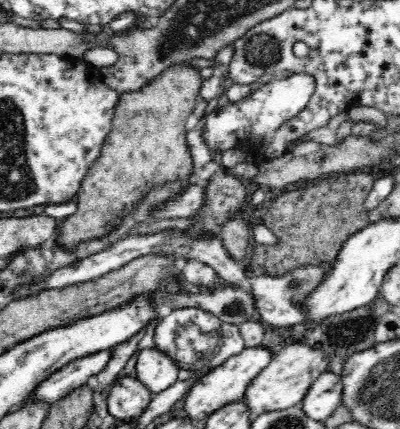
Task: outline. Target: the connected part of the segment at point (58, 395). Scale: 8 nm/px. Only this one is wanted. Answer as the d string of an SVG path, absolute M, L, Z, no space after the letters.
M113 348L68 363L67 366L61 367L56 374L43 381L43 384L33 393L33 397L25 402L47 400L49 404L55 403L75 389L86 385L87 379L91 375L101 373L105 369L105 365L111 361L111 357L113 357Z

